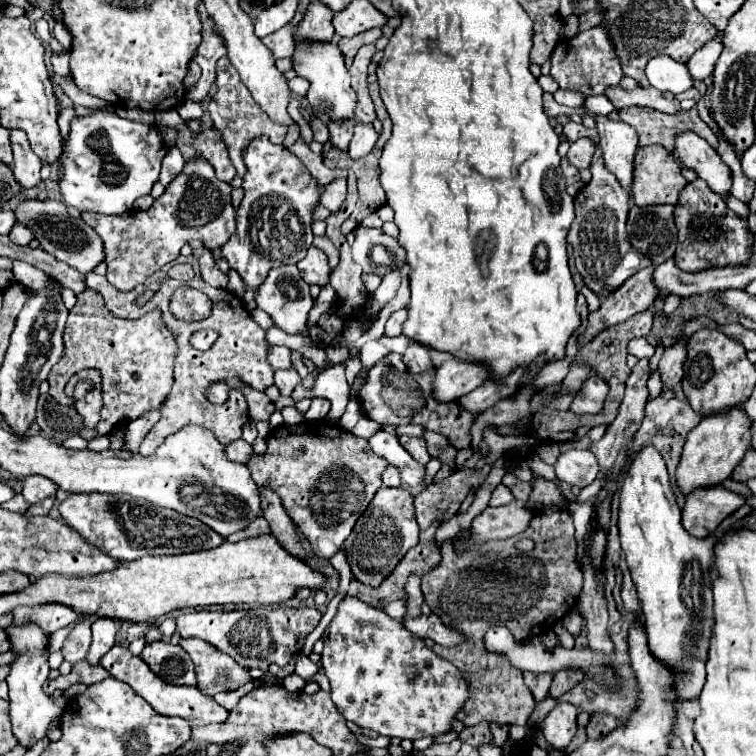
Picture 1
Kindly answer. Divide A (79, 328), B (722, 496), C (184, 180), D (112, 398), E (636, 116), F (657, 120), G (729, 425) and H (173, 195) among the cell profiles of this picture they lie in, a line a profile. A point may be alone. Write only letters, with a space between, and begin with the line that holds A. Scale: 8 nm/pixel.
A D
B
C H
E F
G

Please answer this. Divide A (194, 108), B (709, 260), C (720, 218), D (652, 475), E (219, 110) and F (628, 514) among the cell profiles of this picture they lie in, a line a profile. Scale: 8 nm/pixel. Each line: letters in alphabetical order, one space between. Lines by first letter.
A
B C
D F
E

